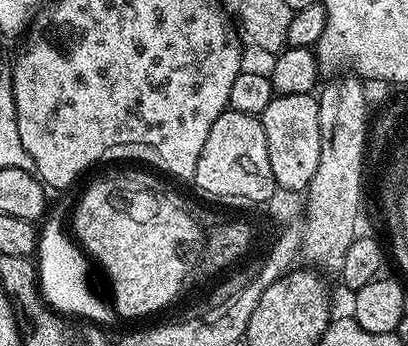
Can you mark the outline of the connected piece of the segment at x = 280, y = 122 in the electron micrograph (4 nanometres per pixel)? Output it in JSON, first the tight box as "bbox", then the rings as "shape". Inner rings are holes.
{"bbox":[263,93,321,193],"shape":[[[299,93],[272,95],[269,106],[265,106],[263,115],[263,129],[265,142],[269,146],[269,166],[273,166],[273,178],[276,185],[289,191],[302,193],[311,184],[313,174],[317,170],[317,158],[321,154],[321,133],[317,122],[319,101],[314,95]]]}

